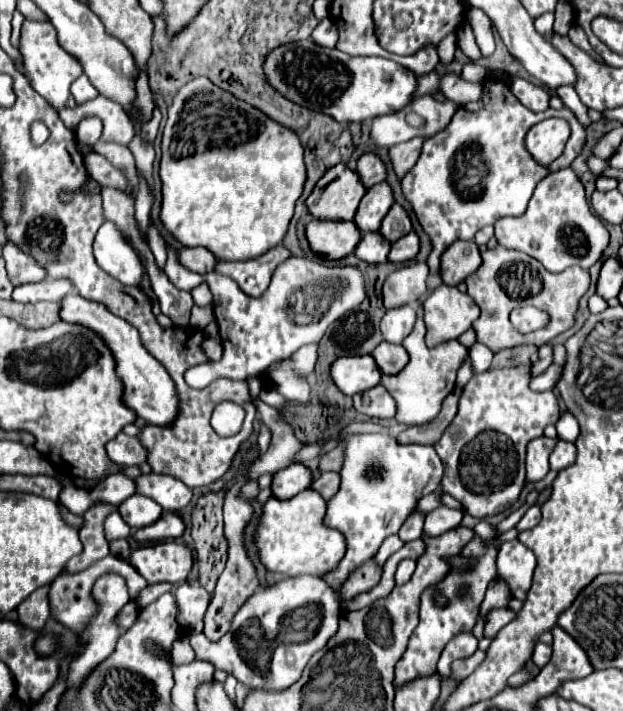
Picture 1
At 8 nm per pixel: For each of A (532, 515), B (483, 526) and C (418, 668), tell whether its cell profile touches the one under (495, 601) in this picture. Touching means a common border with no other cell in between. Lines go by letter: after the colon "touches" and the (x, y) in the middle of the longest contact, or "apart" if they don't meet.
A: apart
B: apart
C: touches (485, 593)

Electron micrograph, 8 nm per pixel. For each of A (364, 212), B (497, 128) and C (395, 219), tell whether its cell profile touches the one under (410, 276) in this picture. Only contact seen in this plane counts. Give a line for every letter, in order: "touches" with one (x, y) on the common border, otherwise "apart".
A: apart
B: touches (429, 269)
C: apart

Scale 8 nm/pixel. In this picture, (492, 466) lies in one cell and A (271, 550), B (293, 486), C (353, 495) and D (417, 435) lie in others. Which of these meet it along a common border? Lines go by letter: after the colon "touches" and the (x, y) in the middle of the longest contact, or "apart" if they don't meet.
A: apart
B: apart
C: touches (441, 464)
D: touches (452, 418)

